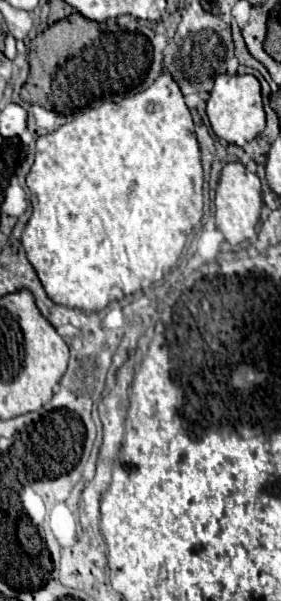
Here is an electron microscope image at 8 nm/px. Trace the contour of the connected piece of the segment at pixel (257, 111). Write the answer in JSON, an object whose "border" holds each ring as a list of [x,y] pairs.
{"border":[[[217,75],[213,91],[207,101],[207,117],[219,139],[243,147],[247,141],[255,139],[265,129],[265,111],[261,103],[261,87],[253,75]]]}

